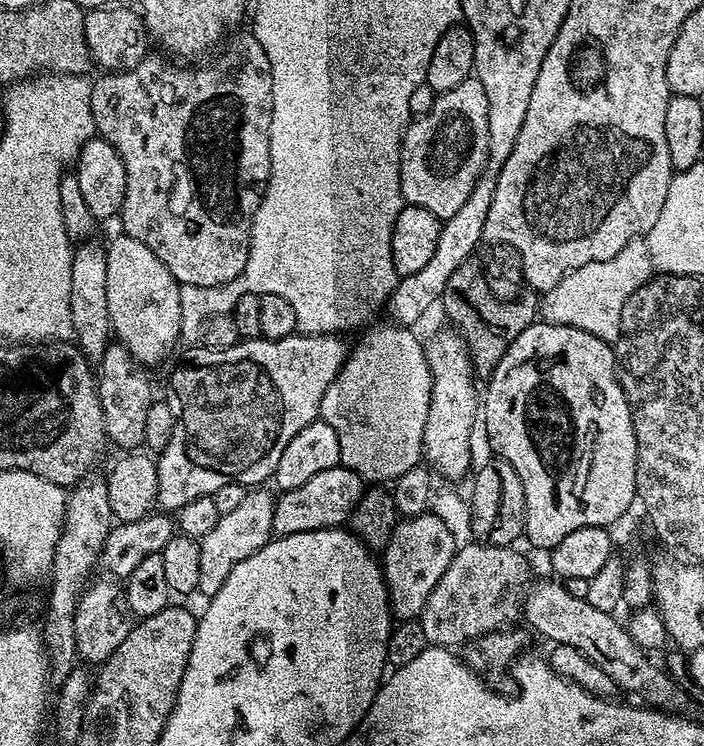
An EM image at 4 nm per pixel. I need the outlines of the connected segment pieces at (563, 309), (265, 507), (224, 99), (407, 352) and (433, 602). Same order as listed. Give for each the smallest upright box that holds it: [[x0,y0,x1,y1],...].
[[538,239,653,345],[198,490,276,598],[90,30,274,288],[319,326,432,482],[418,542,528,650]]

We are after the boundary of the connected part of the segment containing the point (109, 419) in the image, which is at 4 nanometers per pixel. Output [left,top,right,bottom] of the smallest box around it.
[96,342,154,450]

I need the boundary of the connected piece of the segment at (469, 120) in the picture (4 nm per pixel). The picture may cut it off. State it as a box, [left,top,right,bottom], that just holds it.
[400,78,488,222]

